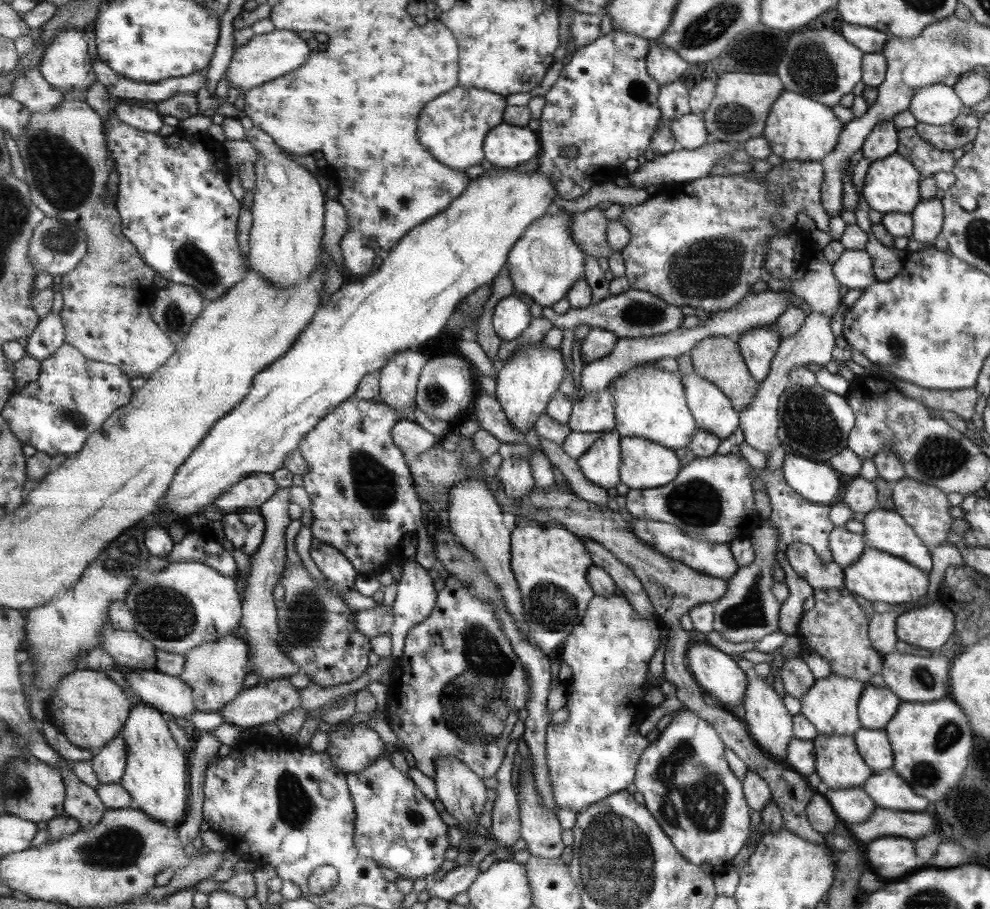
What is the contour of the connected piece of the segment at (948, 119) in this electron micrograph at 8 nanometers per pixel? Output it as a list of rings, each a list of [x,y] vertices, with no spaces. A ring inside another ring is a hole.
[[[933,84],[915,91],[908,112],[917,123],[943,126],[953,122],[962,108],[953,87]]]

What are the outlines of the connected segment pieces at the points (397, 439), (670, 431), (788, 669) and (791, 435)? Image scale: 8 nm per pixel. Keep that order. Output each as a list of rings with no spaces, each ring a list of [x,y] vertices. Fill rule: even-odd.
[[[399,419],[390,432],[394,444],[402,451],[406,462],[415,460],[418,454],[429,450],[432,446],[438,446],[440,439],[423,430],[415,422]]]
[[[651,362],[639,364],[625,374],[613,378],[605,389],[614,399],[613,430],[621,438],[644,438],[671,448],[672,451],[683,451],[693,438],[697,425],[686,404],[685,386],[678,372],[665,372],[663,368],[655,368]]]
[[[798,656],[786,660],[781,665],[779,676],[781,676],[785,693],[797,698],[797,700],[800,700],[806,691],[813,686],[813,676],[811,676],[807,664]]]
[[[789,384],[779,395],[776,415],[777,438],[781,446],[787,446],[797,456],[824,463],[846,447],[854,424],[854,416],[845,396],[829,392],[818,384],[811,387]]]

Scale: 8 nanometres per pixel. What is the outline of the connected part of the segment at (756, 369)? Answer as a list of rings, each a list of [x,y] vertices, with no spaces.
[[[757,327],[741,335],[737,343],[746,367],[759,384],[770,374],[771,359],[781,346],[780,335],[767,327]]]

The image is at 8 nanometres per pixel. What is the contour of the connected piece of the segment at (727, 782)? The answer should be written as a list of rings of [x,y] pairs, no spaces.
[[[659,687],[651,688],[643,699],[652,709],[660,707],[673,709],[674,715],[668,725],[659,732],[657,738],[651,741],[650,746],[639,755],[634,772],[636,792],[641,794],[651,816],[658,821],[663,832],[670,837],[671,844],[674,844],[684,858],[691,864],[698,865],[703,872],[724,875],[730,870],[729,866],[732,866],[731,858],[745,844],[749,836],[749,814],[745,806],[745,794],[742,793],[742,782],[739,782],[733,771],[729,769],[724,754],[724,744],[719,740],[711,724],[689,710],[673,704],[667,705],[668,699]]]

